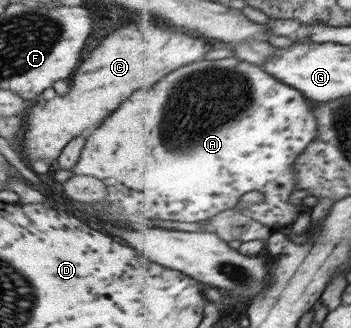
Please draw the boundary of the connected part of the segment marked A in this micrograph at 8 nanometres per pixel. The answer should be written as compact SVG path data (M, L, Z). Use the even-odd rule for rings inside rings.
M237 56L224 58L220 60L201 60L199 62L190 63L185 69L177 69L173 71L173 75L169 75L169 79L163 79L161 83L157 83L157 87L153 87L153 91L149 89L141 89L135 91L129 99L125 99L125 103L121 103L113 113L110 113L99 125L91 130L89 137L86 139L85 145L80 153L80 158L72 167L73 173L77 175L90 175L96 177L107 186L107 195L105 200L109 201L109 215L113 215L113 219L117 219L117 223L125 223L125 227L157 227L157 228L173 228L181 227L181 223L197 223L205 221L205 219L213 219L215 215L227 211L234 210L239 207L243 195L251 193L251 191L259 191L266 197L265 201L259 204L253 204L253 207L247 206L241 210L245 215L255 218L261 223L268 226L279 227L283 230L285 227L295 223L304 206L293 205L291 203L291 195L299 190L299 165L295 165L299 161L301 153L305 153L305 149L317 141L319 137L319 121L313 113L313 107L309 107L308 96L304 91L283 83L274 75L271 75L264 66L243 61Z

